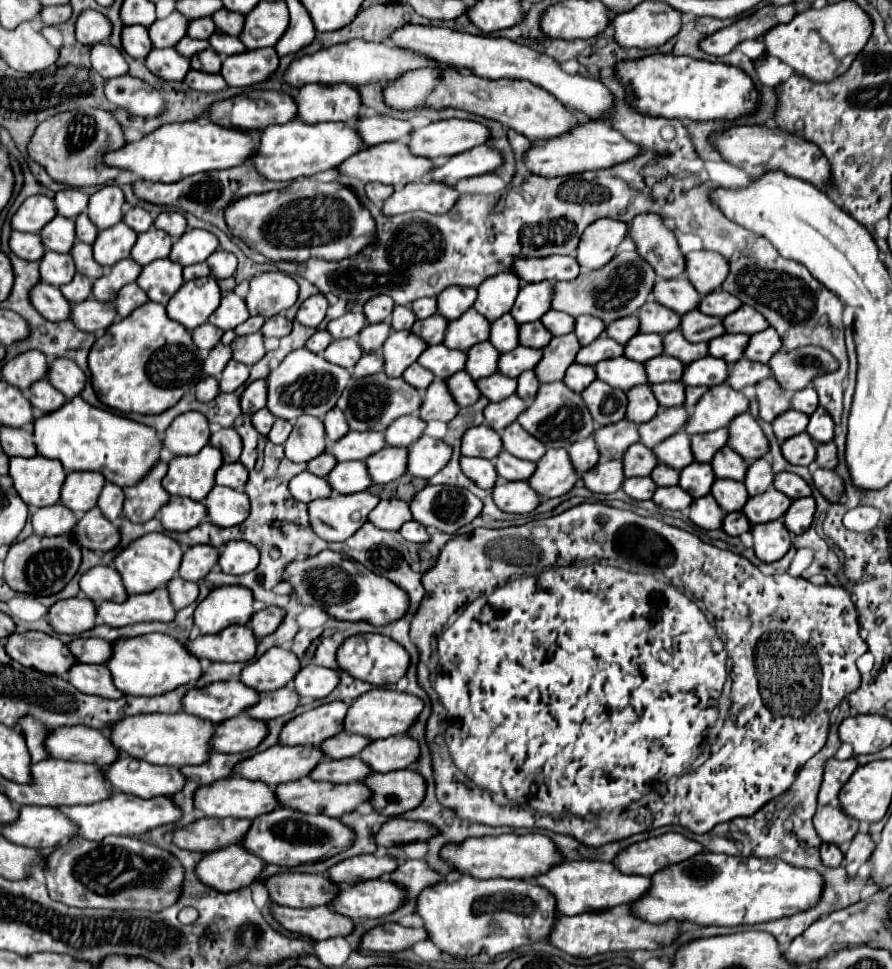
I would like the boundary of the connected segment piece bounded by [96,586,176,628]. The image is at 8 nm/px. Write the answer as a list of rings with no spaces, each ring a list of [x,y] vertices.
[[[156,588],[154,592],[146,592],[142,596],[128,596],[124,602],[102,602],[98,606],[98,618],[106,626],[126,626],[136,622],[170,622],[176,616],[176,610],[170,604],[166,588]]]

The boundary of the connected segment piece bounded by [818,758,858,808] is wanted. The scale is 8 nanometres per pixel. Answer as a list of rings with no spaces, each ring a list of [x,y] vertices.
[[[830,758],[826,762],[822,788],[820,788],[820,794],[818,794],[818,808],[826,806],[826,804],[832,804],[838,798],[840,788],[848,782],[848,778],[856,770],[856,766],[858,766],[856,758],[848,758],[848,760]]]

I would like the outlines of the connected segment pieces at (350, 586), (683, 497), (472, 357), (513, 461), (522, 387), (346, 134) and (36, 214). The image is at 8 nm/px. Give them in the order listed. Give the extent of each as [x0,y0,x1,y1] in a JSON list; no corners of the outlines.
[[286,550,408,626],[652,486,692,510],[466,340,500,380],[494,452,534,480],[516,370,538,404],[250,120,362,180],[10,194,56,234]]

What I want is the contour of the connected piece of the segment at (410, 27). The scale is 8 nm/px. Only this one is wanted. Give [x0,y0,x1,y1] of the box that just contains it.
[388,24,612,118]

